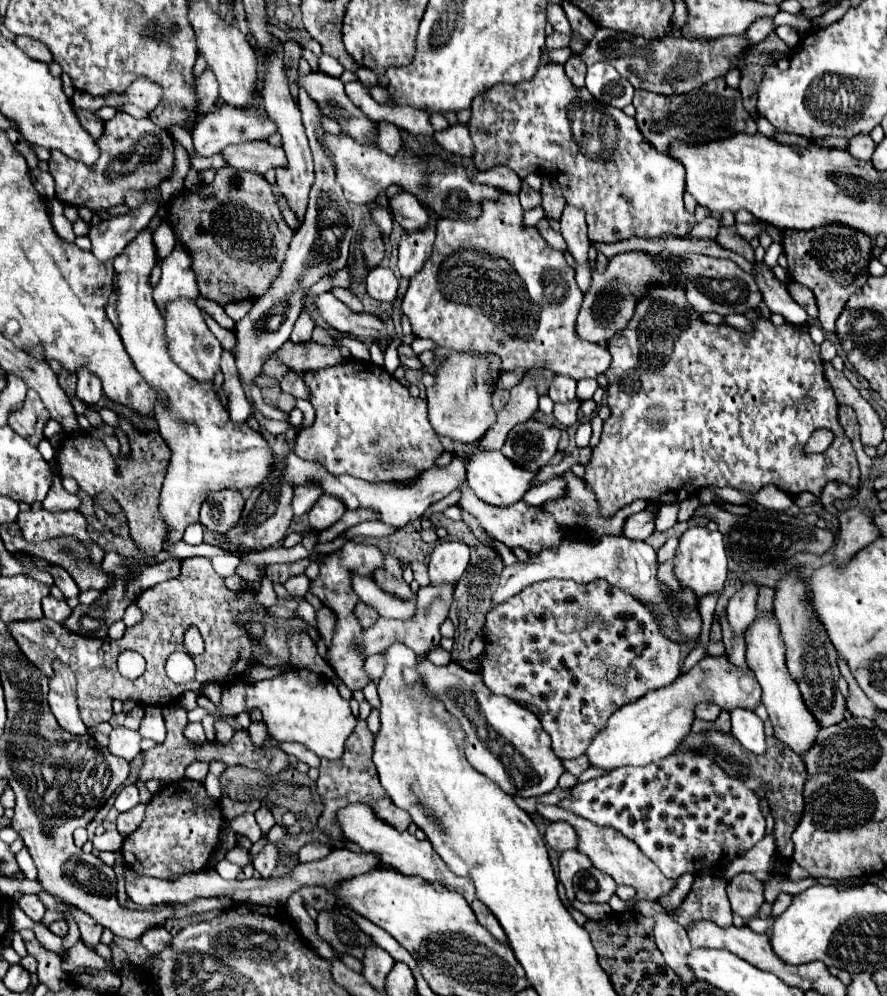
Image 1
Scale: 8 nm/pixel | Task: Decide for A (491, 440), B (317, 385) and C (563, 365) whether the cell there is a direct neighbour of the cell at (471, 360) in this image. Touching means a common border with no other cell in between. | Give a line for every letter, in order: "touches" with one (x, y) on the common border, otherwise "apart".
A: touches (486, 431)
B: touches (429, 421)
C: touches (485, 354)

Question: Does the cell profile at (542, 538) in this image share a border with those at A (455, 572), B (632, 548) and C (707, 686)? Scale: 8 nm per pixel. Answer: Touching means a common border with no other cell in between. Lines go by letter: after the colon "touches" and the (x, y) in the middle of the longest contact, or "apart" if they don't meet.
A: apart
B: touches (548, 547)
C: apart

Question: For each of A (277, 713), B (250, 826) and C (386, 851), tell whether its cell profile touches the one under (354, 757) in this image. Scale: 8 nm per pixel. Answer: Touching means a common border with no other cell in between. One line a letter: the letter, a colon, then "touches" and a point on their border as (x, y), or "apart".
A: touches (345, 746)
B: apart
C: touches (371, 809)

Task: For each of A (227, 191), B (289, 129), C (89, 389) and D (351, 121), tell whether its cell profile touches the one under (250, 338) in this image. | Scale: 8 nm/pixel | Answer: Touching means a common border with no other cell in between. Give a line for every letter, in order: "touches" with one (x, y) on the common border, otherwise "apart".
A: touches (280, 267)
B: touches (312, 157)
C: apart
D: touches (312, 99)

